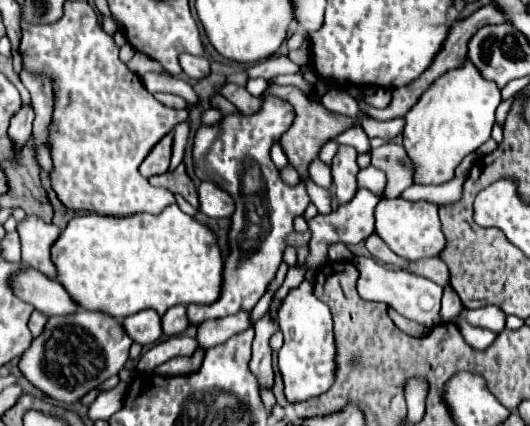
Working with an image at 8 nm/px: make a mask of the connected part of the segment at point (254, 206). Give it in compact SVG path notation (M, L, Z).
M268 97L256 115L232 113L224 115L216 125L198 127L192 143L192 163L198 169L198 179L224 187L234 199L234 213L230 215L230 253L224 257L220 297L210 305L188 305L190 325L198 327L210 319L252 311L276 277L286 249L284 239L292 233L294 217L300 217L310 203L304 182L300 180L294 187L282 183L270 159L272 145L280 141L292 121L292 107L286 101Z

